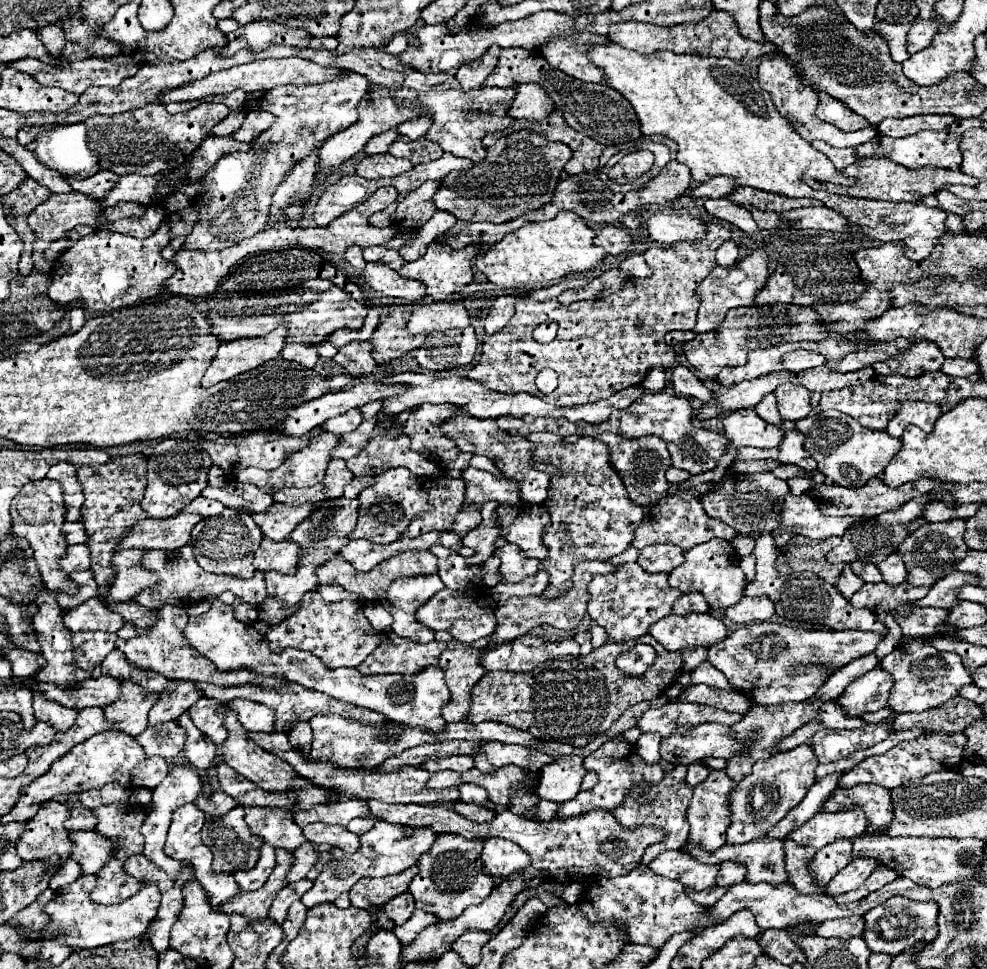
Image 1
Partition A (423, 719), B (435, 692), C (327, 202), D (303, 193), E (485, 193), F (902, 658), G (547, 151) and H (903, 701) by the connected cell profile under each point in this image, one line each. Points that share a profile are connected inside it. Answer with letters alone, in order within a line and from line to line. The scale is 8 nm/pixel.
A B
C
D
E G
F H

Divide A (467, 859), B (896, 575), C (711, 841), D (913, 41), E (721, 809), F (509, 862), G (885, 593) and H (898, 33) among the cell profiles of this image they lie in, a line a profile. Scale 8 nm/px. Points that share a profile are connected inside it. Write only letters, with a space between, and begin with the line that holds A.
A
B
C E
D
F
G
H

